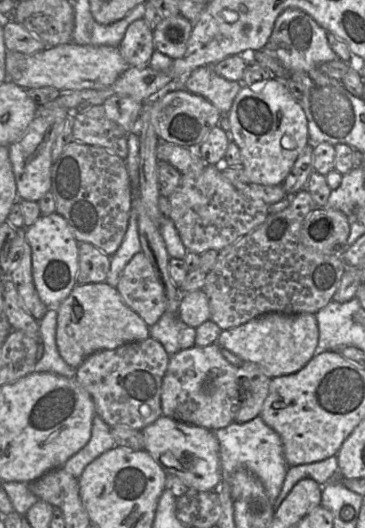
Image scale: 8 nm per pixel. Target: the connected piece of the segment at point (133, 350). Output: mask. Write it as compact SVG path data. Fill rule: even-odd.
M150 336L143 341L89 355L77 368L76 381L90 394L95 414L109 427L128 426L142 430L163 415L162 380L169 361L170 355L163 345Z

